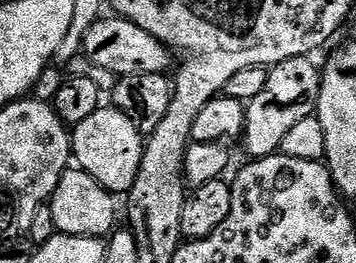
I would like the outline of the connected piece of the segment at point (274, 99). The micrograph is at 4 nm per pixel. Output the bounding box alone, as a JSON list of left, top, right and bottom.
[243,57,321,159]

